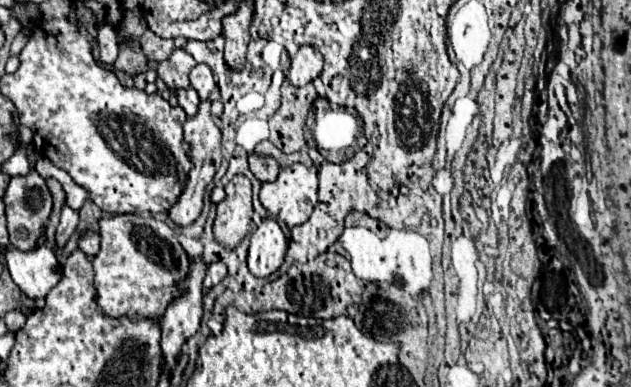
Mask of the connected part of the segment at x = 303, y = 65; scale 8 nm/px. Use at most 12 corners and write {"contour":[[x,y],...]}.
{"contour":[[300,47],[288,81],[304,87],[322,73],[322,53]]}

